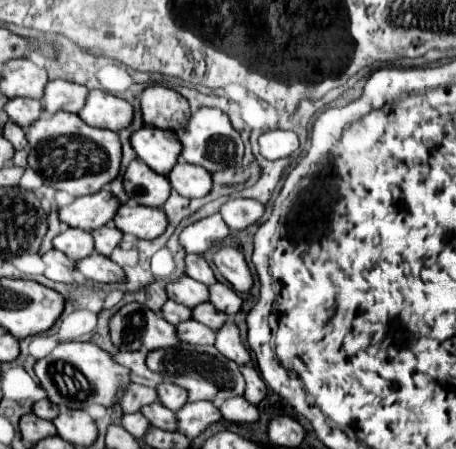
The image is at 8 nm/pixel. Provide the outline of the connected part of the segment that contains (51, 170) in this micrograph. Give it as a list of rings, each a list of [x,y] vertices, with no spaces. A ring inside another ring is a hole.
[[[57,112],[53,116],[41,116],[35,124],[31,124],[27,130],[29,140],[29,168],[39,172],[47,186],[53,186],[55,190],[65,190],[71,196],[87,196],[99,192],[105,184],[113,182],[119,176],[121,168],[121,140],[111,130],[99,130],[93,126],[87,126],[77,114],[71,112]]]

